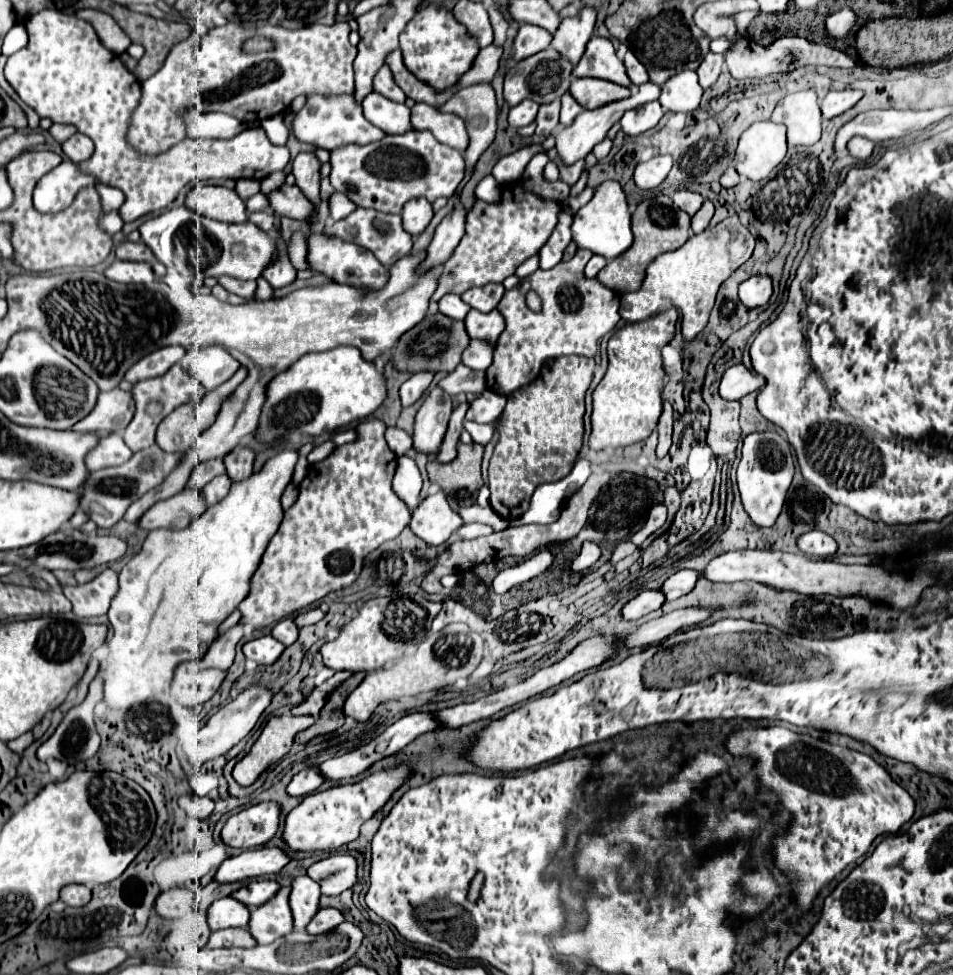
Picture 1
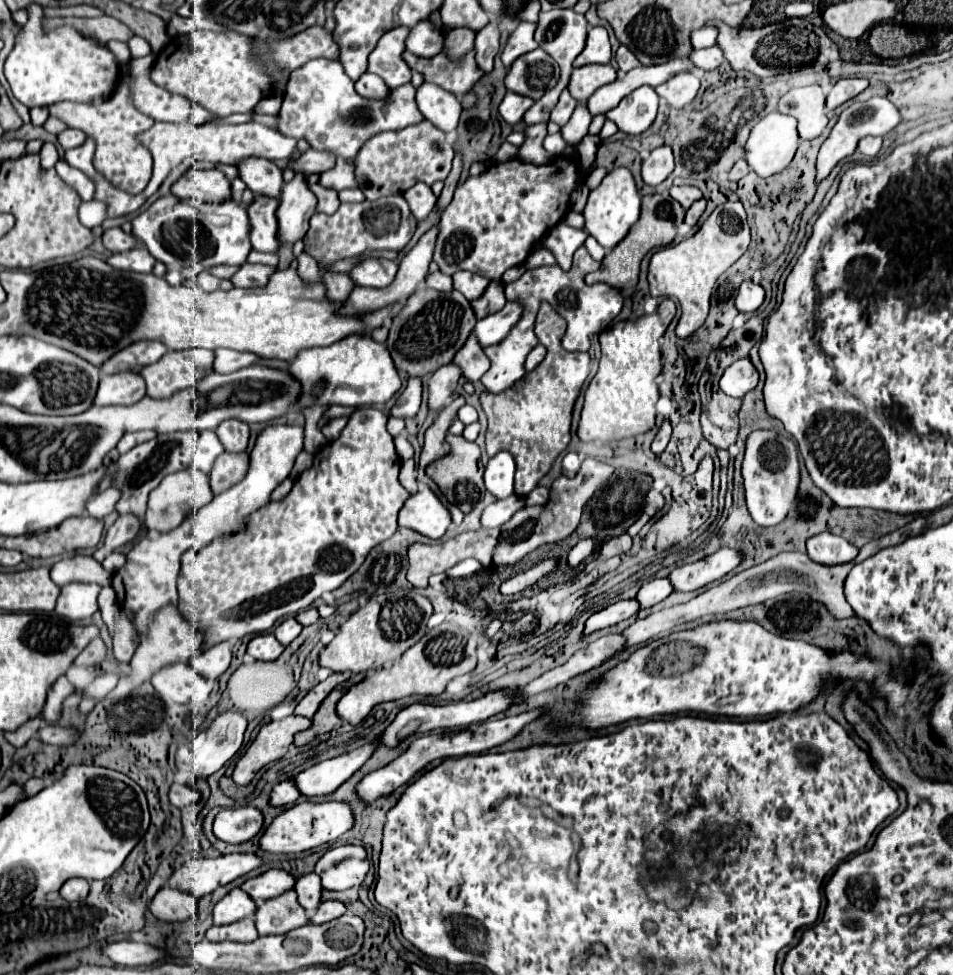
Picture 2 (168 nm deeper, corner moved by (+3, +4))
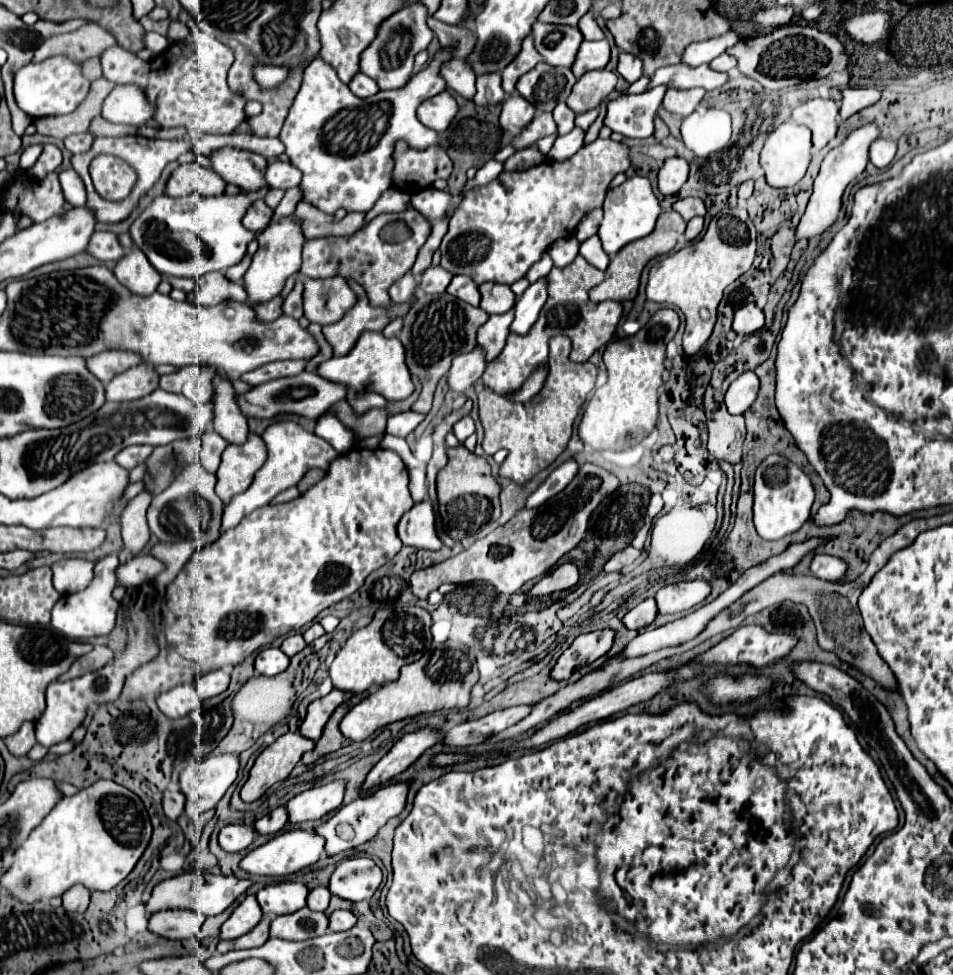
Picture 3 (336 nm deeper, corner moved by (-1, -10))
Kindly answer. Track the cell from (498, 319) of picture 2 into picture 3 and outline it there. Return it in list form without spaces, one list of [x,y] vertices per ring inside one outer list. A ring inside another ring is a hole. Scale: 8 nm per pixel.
[[[548,277],[538,279],[536,283],[532,283],[522,297],[516,299],[516,317],[514,323],[510,325],[510,329],[518,335],[524,335],[524,331],[530,331],[530,327],[536,323],[540,309],[546,303],[546,287],[548,287]]]

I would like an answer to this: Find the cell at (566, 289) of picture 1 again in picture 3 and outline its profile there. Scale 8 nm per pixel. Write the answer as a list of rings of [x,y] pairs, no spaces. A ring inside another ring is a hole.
[[[578,255],[564,269],[552,267],[548,279],[550,279],[548,301],[544,303],[542,315],[538,317],[534,327],[530,327],[530,331],[526,335],[516,335],[516,333],[512,335],[510,333],[502,353],[494,361],[488,363],[488,367],[482,375],[484,385],[488,385],[492,391],[496,391],[500,395],[518,389],[532,375],[532,371],[536,371],[540,365],[548,363],[548,341],[554,335],[560,335],[560,333],[568,335],[572,341],[570,359],[574,363],[584,363],[590,359],[590,355],[594,351],[598,351],[600,347],[604,347],[612,339],[616,325],[622,317],[620,303],[616,303],[616,301],[592,303],[588,299],[588,291],[604,281],[604,271],[592,267],[582,255]]]

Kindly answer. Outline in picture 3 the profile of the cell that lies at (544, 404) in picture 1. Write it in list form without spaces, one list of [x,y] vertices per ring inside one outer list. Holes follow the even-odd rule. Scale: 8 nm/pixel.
[[[558,335],[552,339],[552,355],[550,355],[550,375],[542,387],[542,391],[528,403],[514,403],[504,399],[502,395],[484,387],[478,393],[480,405],[480,421],[484,427],[482,447],[488,455],[494,455],[498,449],[508,449],[508,457],[500,465],[500,477],[508,477],[516,483],[526,483],[538,471],[546,469],[568,445],[572,435],[574,419],[590,393],[596,381],[596,365],[572,363],[568,359],[570,339]]]

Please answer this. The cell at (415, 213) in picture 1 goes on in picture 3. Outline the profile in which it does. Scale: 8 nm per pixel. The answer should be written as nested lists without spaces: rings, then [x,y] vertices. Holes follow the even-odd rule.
[[[426,187],[412,195],[412,205],[416,211],[422,211],[422,215],[426,215],[426,219],[436,221],[446,215],[450,199],[452,199],[452,195],[448,189],[440,191],[436,187]]]

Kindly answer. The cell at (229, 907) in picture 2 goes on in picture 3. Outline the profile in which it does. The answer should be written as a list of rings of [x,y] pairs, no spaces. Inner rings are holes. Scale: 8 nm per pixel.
[[[248,895],[238,907],[236,911],[228,917],[228,921],[222,925],[222,933],[220,939],[234,939],[234,937],[242,937],[244,933],[252,931],[262,919],[262,909],[256,901],[256,895]]]

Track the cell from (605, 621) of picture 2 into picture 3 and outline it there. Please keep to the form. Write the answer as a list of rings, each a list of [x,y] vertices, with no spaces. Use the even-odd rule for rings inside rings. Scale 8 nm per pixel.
[[[592,631],[586,635],[580,635],[574,639],[574,643],[560,655],[556,665],[550,671],[550,679],[564,681],[568,679],[576,669],[596,661],[598,657],[606,655],[608,649],[614,643],[614,631]]]

